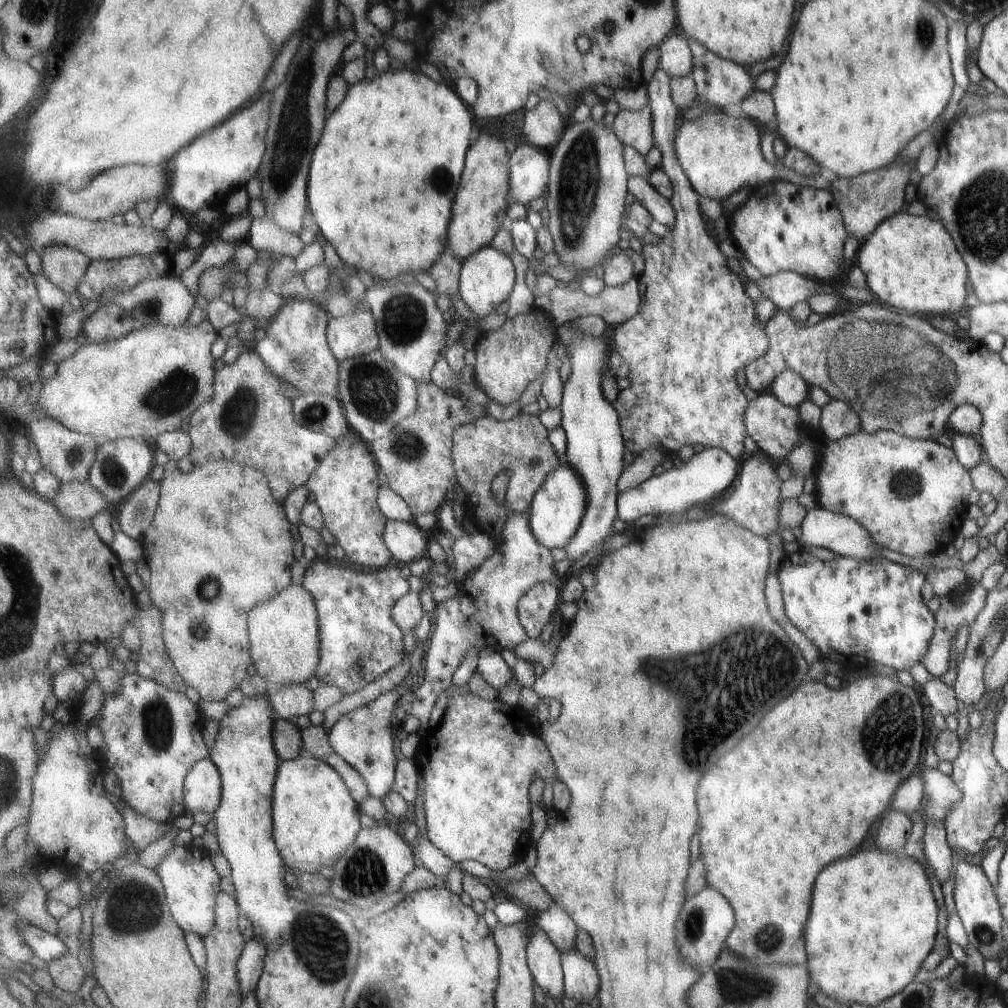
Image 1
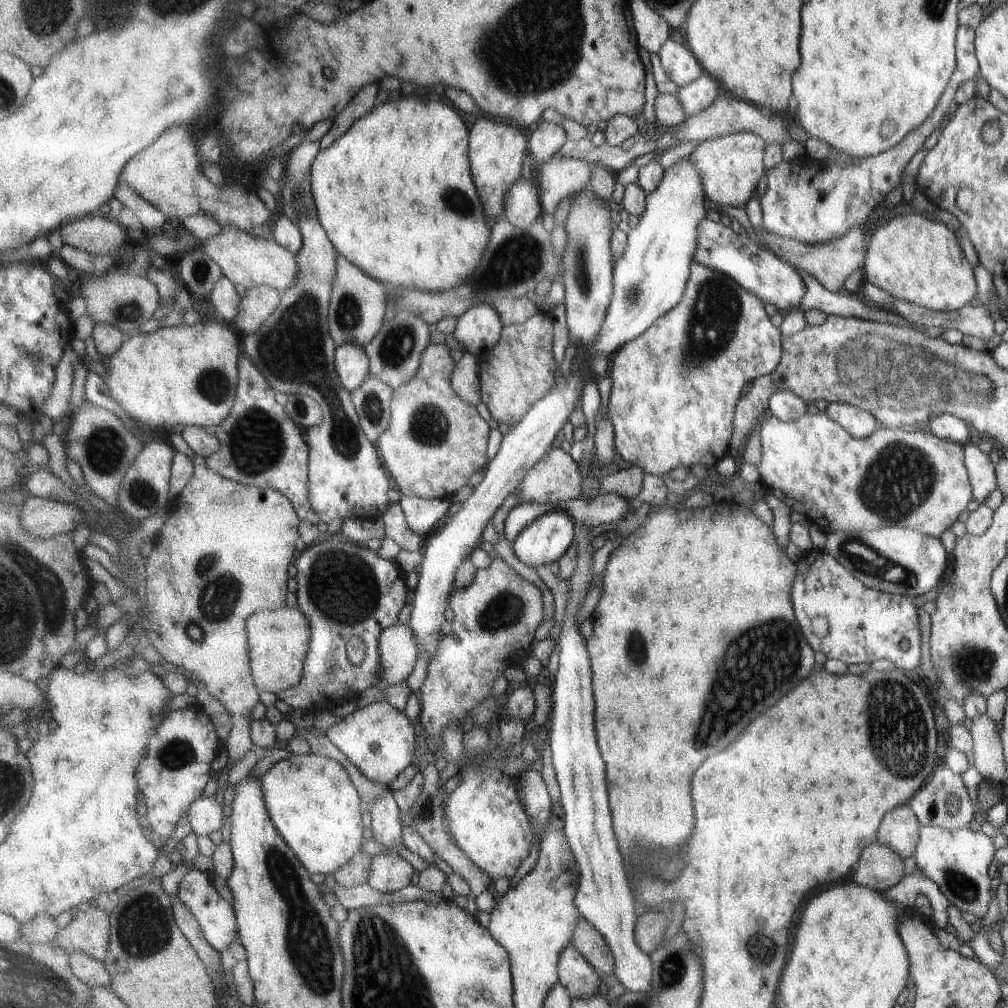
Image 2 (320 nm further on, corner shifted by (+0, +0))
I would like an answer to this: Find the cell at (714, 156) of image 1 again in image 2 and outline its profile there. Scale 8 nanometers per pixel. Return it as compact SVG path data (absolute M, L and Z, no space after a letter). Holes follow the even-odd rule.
M737 132L703 141L703 144L689 156L703 178L703 188L707 198L713 203L739 208L747 207L747 202L757 193L761 178L766 176L764 159L768 144L753 132Z

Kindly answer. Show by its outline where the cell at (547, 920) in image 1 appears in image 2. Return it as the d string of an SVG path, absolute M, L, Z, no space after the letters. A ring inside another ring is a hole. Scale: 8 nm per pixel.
M573 944L561 952L558 976L572 1000L593 998L604 991L600 975Z

